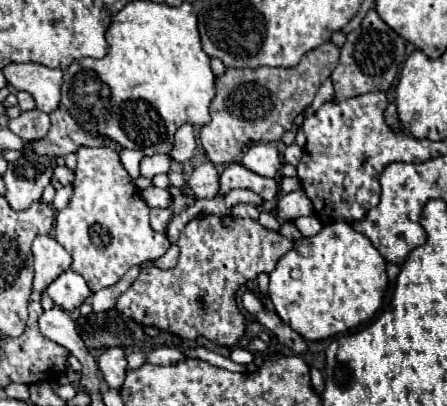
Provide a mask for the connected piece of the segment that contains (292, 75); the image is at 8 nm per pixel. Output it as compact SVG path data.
M331 41L309 51L297 67L257 67L257 69L227 69L225 75L217 77L217 95L211 103L211 123L201 127L201 143L213 163L231 163L245 145L249 143L275 143L281 141L283 133L293 127L293 119L313 101L319 85L333 73L339 61L341 49Z

